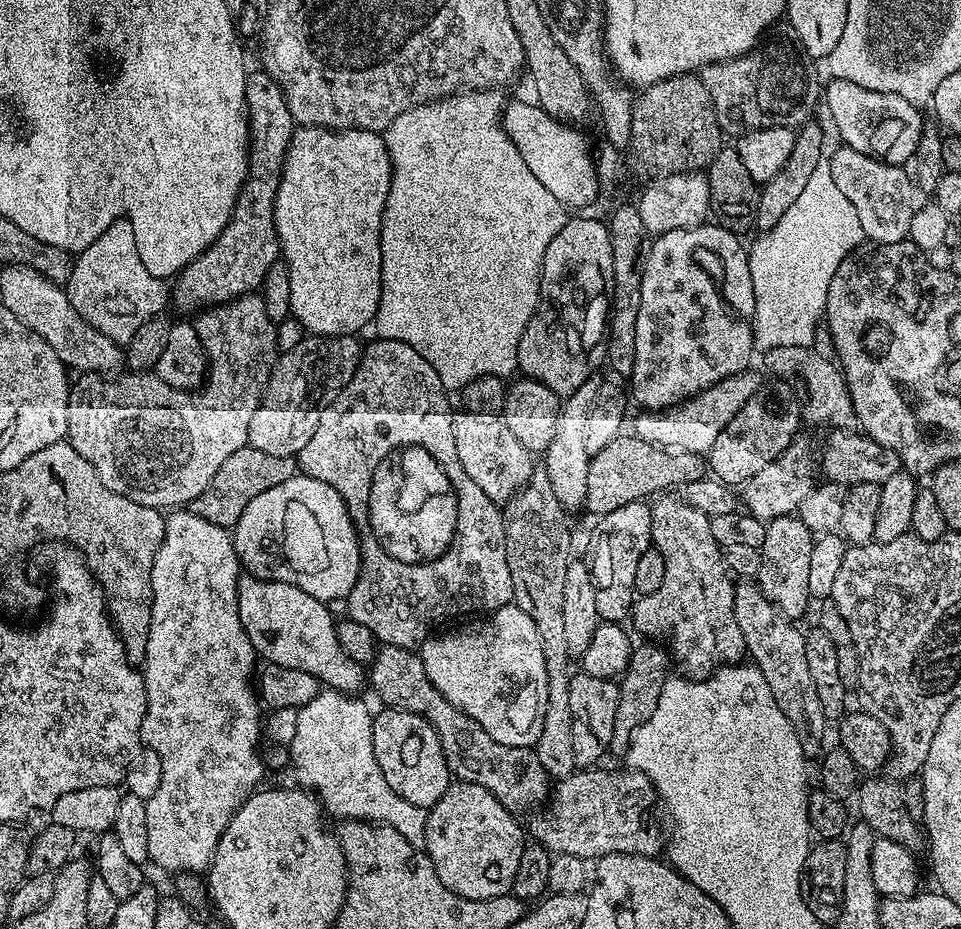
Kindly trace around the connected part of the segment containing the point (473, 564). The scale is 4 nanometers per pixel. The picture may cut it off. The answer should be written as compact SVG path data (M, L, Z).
M372 338L369 344L363 345L360 361L350 378L339 392L325 403L322 418L318 418L318 430L314 430L310 442L302 446L298 457L298 468L303 475L318 478L318 482L326 482L342 498L346 510L350 514L352 524L356 527L356 537L360 540L360 576L354 582L350 594L346 597L347 615L354 622L362 622L366 630L376 635L381 645L393 644L399 648L419 649L420 645L433 635L435 624L456 616L459 612L476 612L472 614L491 614L498 608L505 608L513 603L514 582L510 578L510 562L506 562L506 530L504 529L504 513L464 470L462 462L458 462L458 446L454 442L454 425L452 417L454 408L448 405L449 393L444 383L438 378L434 366L414 350L414 346L406 346L406 342L397 340L381 340Z

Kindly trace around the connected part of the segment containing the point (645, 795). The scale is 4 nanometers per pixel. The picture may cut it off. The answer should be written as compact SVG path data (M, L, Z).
M588 766L583 770L573 772L570 776L563 777L563 779L557 783L560 784L557 788L555 785L554 791L551 793L550 799L547 803L543 806L537 807L535 811L531 813L533 816L529 818L528 824L526 820L527 835L531 837L535 843L547 848L549 853L555 854L561 852L562 854L574 854L586 862L595 861L601 856L608 855L609 852L625 852L626 854L634 854L635 856L659 857L662 852L662 844L660 848L660 832L654 825L652 825L652 807L657 807L658 804L656 787L654 787L650 782L650 778L646 778L646 774L642 774L641 772L633 772L631 770L623 770L624 772L611 772L610 769L604 767L605 766Z

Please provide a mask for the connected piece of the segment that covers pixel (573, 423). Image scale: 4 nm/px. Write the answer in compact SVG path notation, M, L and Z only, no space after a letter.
M593 378L587 380L578 390L571 392L563 401L560 417L556 423L556 433L550 442L548 451L543 453L542 467L550 478L550 486L554 486L554 494L558 494L558 502L562 502L565 510L584 508L586 498L586 474L590 459L586 450L586 422L592 413L592 405L596 403L596 395L600 393L601 381Z

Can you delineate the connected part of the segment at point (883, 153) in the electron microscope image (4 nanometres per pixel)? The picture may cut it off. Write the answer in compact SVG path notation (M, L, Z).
M835 78L827 81L822 96L826 104L828 100L832 124L847 147L876 160L883 160L886 164L904 166L915 157L925 117L921 109L906 102L906 98L898 98L898 94L889 92L866 90L866 86Z

